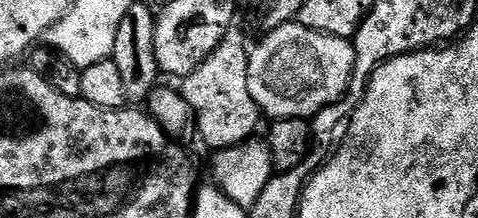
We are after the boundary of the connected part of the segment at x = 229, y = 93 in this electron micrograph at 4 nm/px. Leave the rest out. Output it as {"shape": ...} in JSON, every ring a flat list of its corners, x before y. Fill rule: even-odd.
{"shape":[[234,23,227,29,222,43,188,77,181,80,180,92,191,107,194,127,210,151,229,149,249,140,262,119,262,114,250,97,246,83,248,70,248,42,240,24]]}

